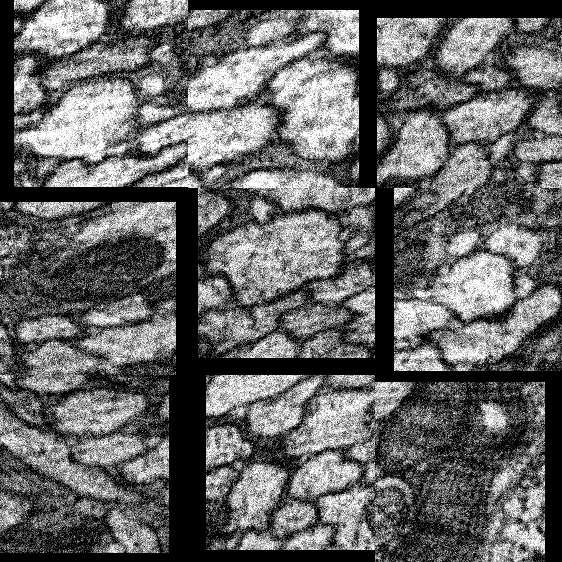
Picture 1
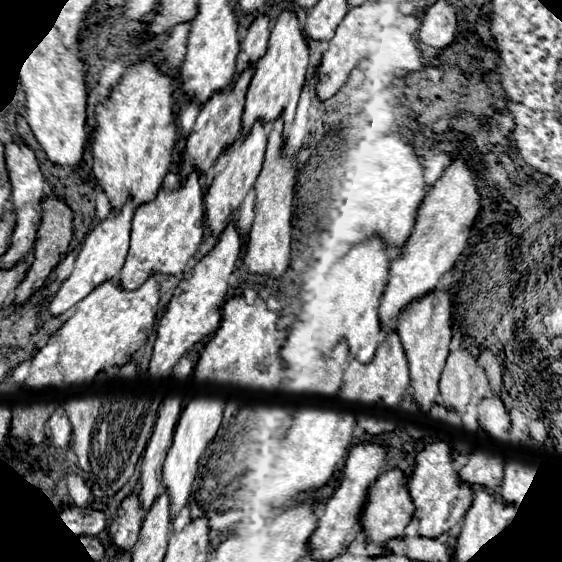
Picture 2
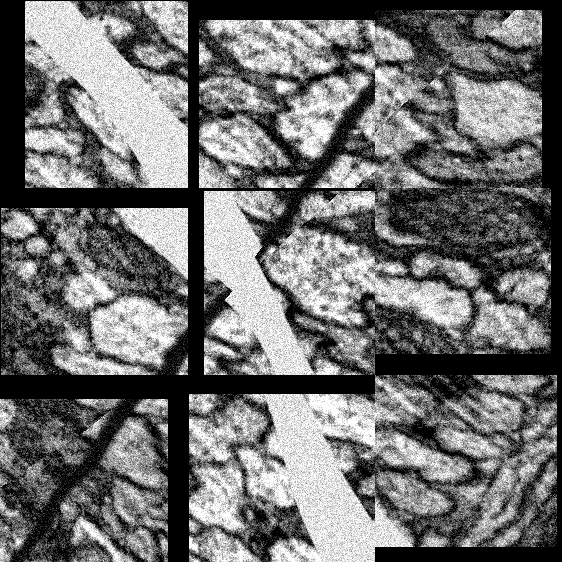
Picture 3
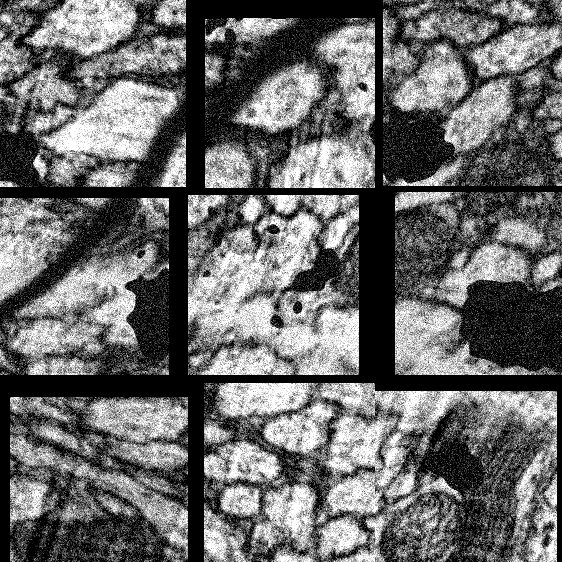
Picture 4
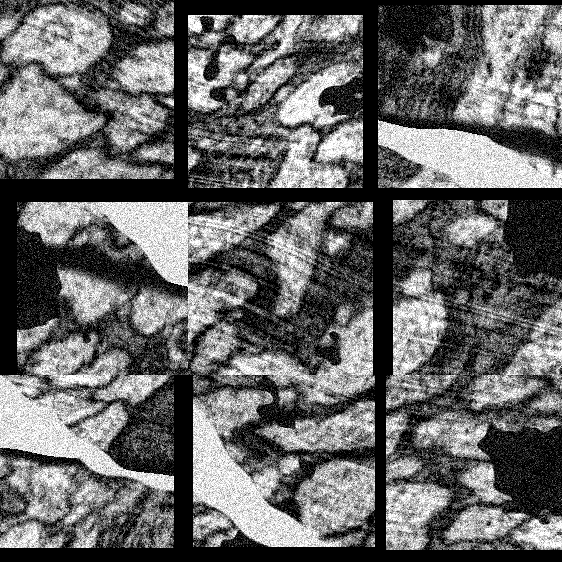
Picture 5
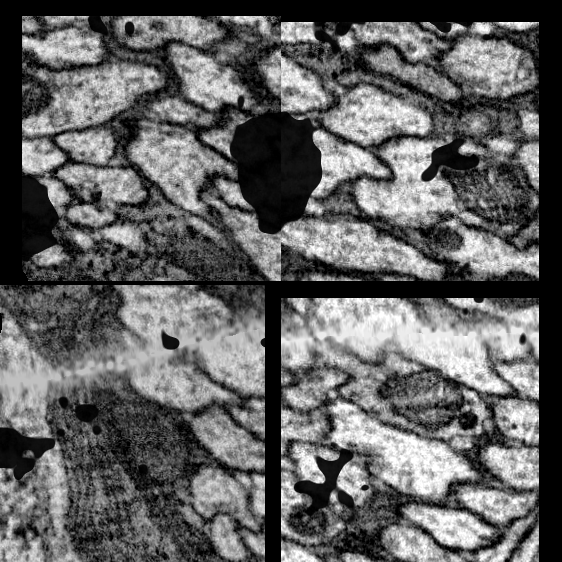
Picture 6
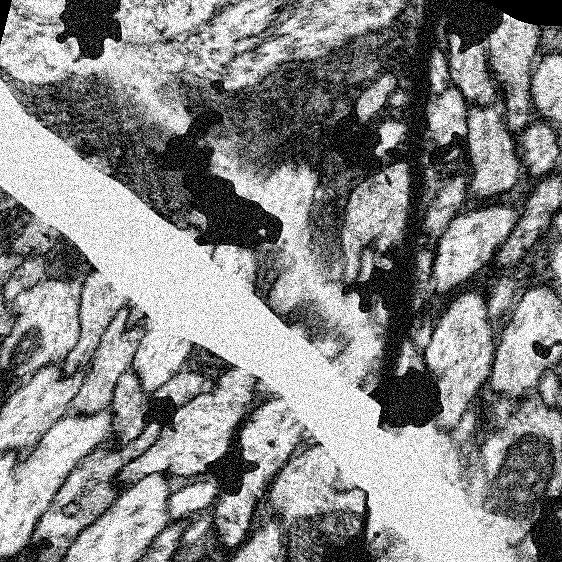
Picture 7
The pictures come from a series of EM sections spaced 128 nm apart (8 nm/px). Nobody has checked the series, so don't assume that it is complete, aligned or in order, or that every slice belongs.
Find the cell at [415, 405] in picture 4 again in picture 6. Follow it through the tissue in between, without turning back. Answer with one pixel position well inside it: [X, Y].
[234, 448]

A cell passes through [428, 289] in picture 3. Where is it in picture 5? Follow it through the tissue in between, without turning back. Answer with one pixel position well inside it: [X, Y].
[46, 223]

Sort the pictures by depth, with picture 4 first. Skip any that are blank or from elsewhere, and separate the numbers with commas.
4, 1, 3, 2, 6, 5, 7

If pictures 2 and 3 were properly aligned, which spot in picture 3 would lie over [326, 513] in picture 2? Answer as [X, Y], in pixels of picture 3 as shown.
[467, 459]

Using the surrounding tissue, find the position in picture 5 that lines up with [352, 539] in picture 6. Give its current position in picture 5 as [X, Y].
[170, 353]

